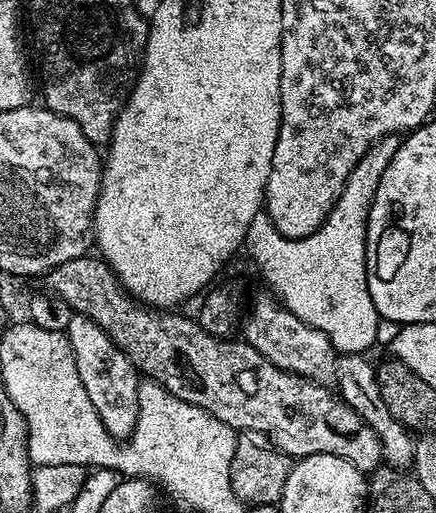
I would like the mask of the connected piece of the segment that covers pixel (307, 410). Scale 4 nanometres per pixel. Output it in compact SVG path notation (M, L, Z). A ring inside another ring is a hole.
M95 254L78 256L69 262L46 273L46 291L62 298L64 305L72 313L88 316L105 334L109 334L117 347L129 358L135 371L148 380L156 380L169 394L189 402L193 406L205 409L213 418L225 422L231 428L244 432L260 432L266 436L280 452L286 452L292 458L309 454L337 454L342 460L353 462L357 470L370 474L380 467L383 460L381 442L371 427L353 411L345 401L328 385L318 384L304 376L281 370L266 360L252 344L242 339L224 338L207 333L198 319L178 316L175 310L152 308L135 299L123 284L115 277L114 270L106 260Z

